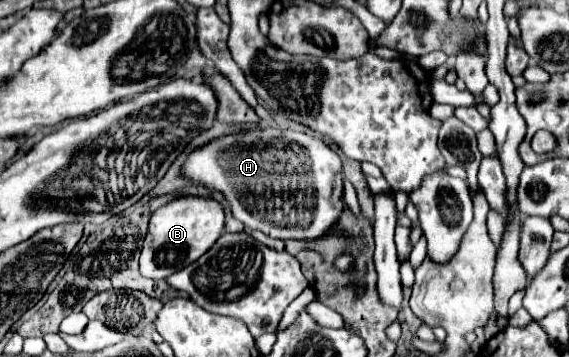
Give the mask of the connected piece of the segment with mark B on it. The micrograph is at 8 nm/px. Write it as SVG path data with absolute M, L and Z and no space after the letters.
M182 194L172 202L154 210L148 226L148 234L144 238L142 254L140 254L140 272L146 278L162 280L176 270L196 262L224 232L224 208L218 200L210 196L190 196Z

